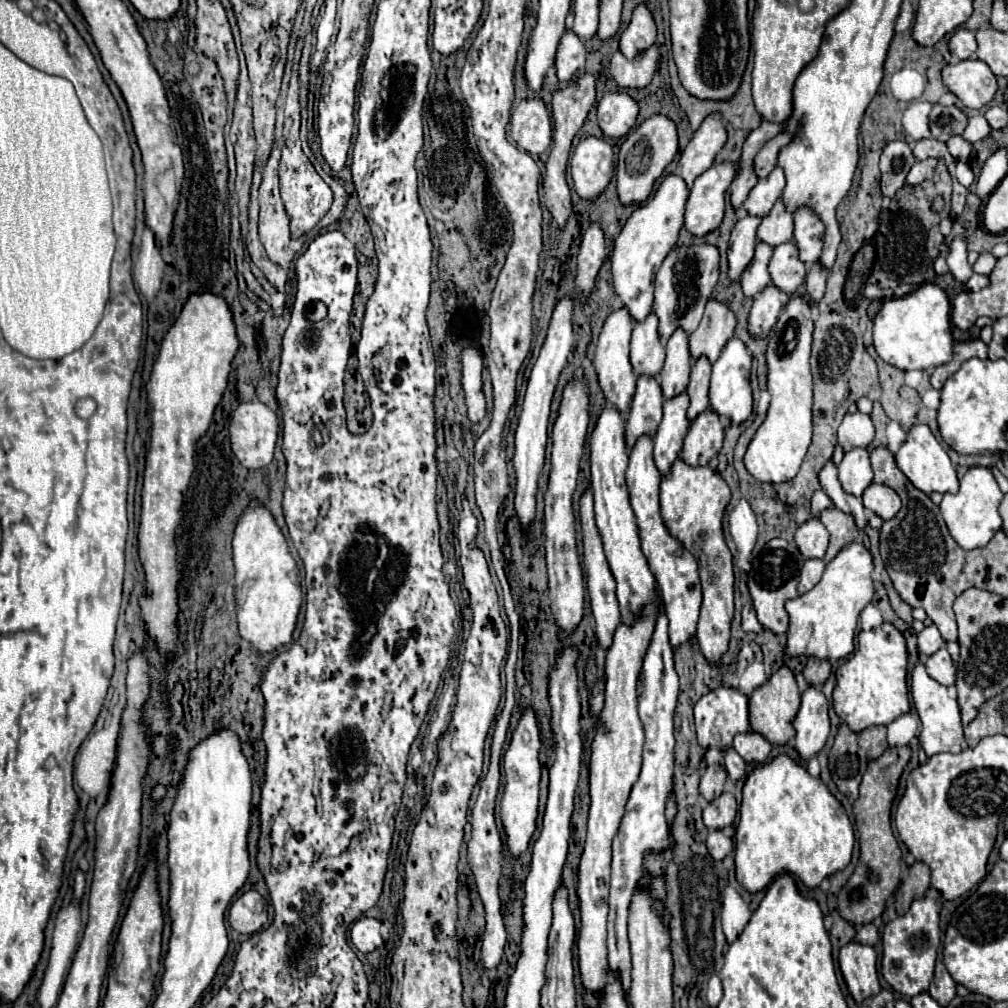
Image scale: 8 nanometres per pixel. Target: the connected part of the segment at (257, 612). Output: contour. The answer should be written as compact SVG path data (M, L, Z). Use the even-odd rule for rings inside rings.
M251 503L237 521L233 537L233 561L241 639L247 641L259 655L291 643L303 601L301 577L281 529L265 507Z

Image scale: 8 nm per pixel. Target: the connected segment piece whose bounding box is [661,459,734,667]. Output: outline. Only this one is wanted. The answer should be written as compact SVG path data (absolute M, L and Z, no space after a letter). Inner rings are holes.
M677 459L671 467L671 473L661 479L661 517L671 537L675 537L683 547L693 552L693 544L705 555L705 567L699 569L703 585L703 605L697 625L697 643L705 659L719 667L723 655L729 649L731 637L731 619L734 614L734 571L733 557L723 541L721 517L729 503L729 487L711 467L687 467Z

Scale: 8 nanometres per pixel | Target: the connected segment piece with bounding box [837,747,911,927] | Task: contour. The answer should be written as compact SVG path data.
M897 747L887 749L879 759L871 761L867 767L867 773L861 781L861 793L859 799L853 805L855 825L859 831L859 845L861 845L861 857L859 863L847 881L847 885L839 891L839 913L845 921L853 923L855 927L873 923L877 917L881 917L885 909L887 897L897 889L899 885L899 873L901 873L901 851L897 845L897 839L891 831L891 803L895 799L895 785L899 785L899 777L903 773L903 767L907 765L911 757L909 747Z

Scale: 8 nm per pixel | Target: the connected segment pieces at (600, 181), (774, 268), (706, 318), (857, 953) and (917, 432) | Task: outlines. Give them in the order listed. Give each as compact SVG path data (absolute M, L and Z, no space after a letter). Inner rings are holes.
M587 137L579 141L571 157L571 175L575 191L581 199L597 199L609 185L615 171L613 149L607 141Z
M793 241L773 249L773 257L769 261L769 273L771 283L787 295L793 295L801 287L801 283L805 281L805 265L799 261Z
M711 299L699 327L689 335L689 351L693 363L699 357L707 357L709 363L715 363L729 337L733 337L733 329L735 315L723 303Z
M855 941L847 943L839 951L839 969L857 1005L881 991L877 975L877 953L873 947Z
M915 425L915 427L911 427L907 431L907 441L895 453L895 461L897 461L897 467L901 469L901 473L919 491L923 491L927 495L931 495L933 491L939 491L939 493L955 493L955 491L959 491L959 481L957 481L955 467L951 465L949 455L939 445L939 441L935 439L935 435L931 433L931 429L927 425Z

